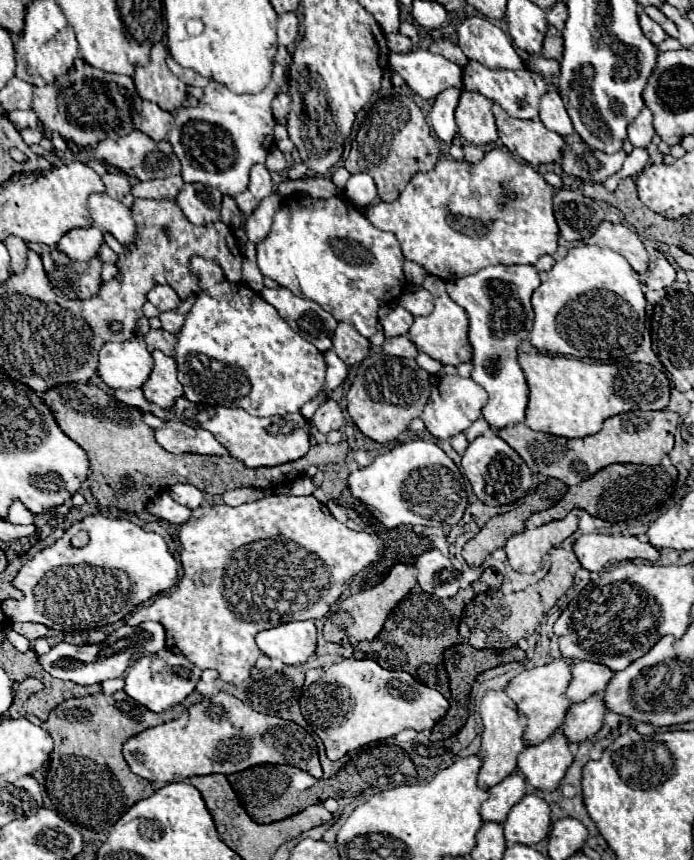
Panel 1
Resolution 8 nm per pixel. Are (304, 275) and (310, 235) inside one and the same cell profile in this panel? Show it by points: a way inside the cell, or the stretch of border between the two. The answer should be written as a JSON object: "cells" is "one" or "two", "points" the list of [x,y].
{"cells":"one","points":[[301,255]]}

